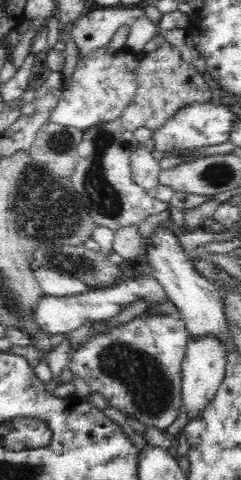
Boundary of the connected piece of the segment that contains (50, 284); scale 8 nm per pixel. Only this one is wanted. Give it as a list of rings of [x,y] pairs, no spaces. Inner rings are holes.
[[[39,267],[33,271],[33,275],[39,288],[45,295],[69,297],[91,290],[83,281],[72,277],[66,272],[53,272],[52,270],[45,269],[45,267]]]

